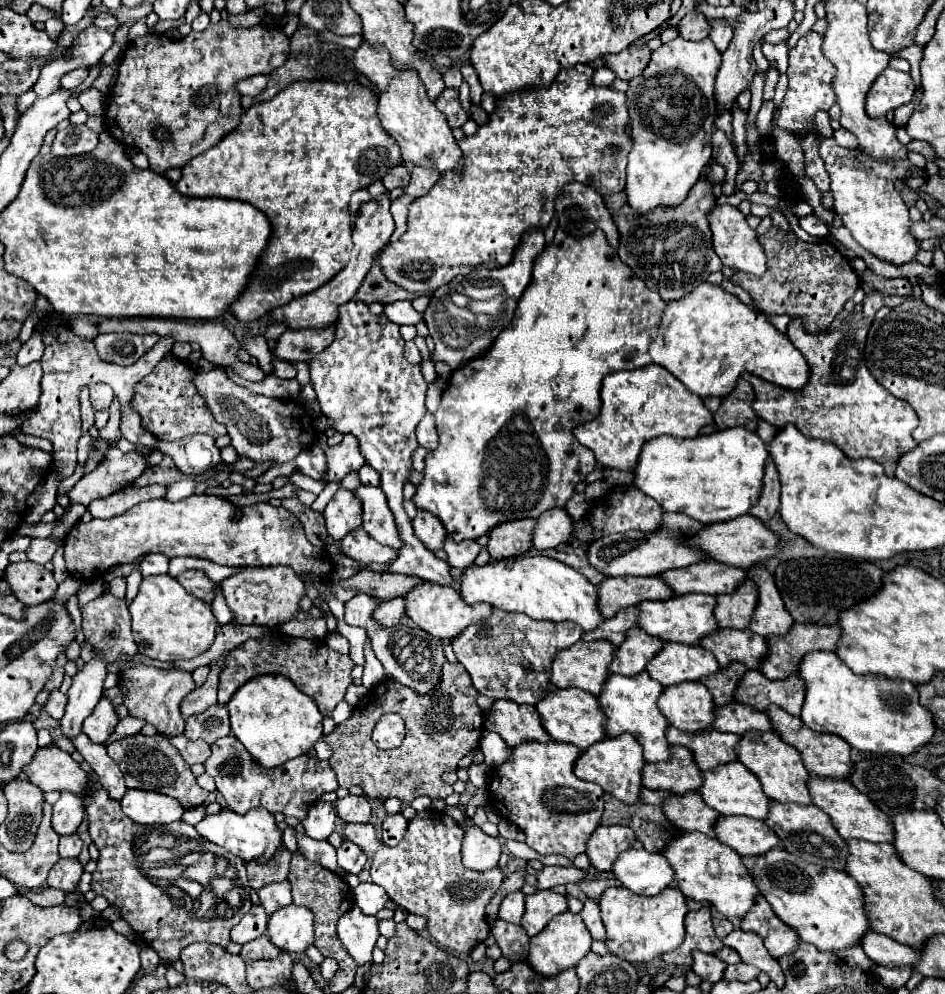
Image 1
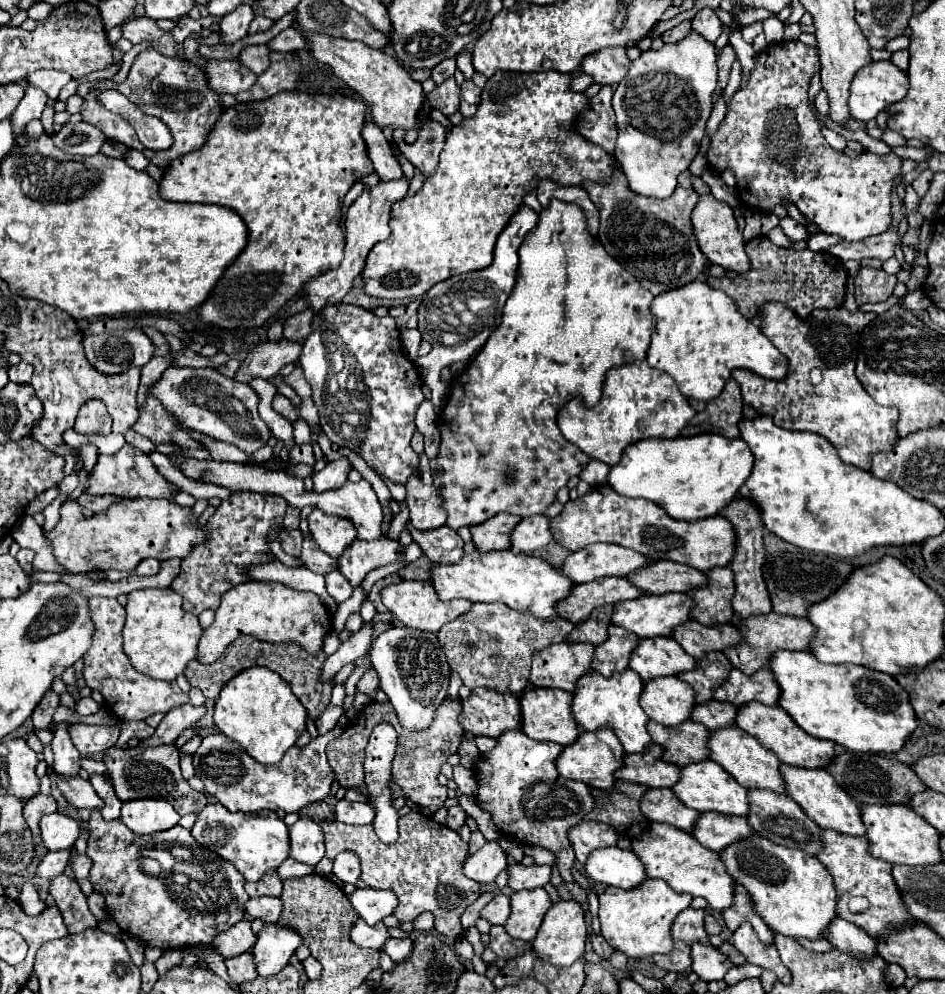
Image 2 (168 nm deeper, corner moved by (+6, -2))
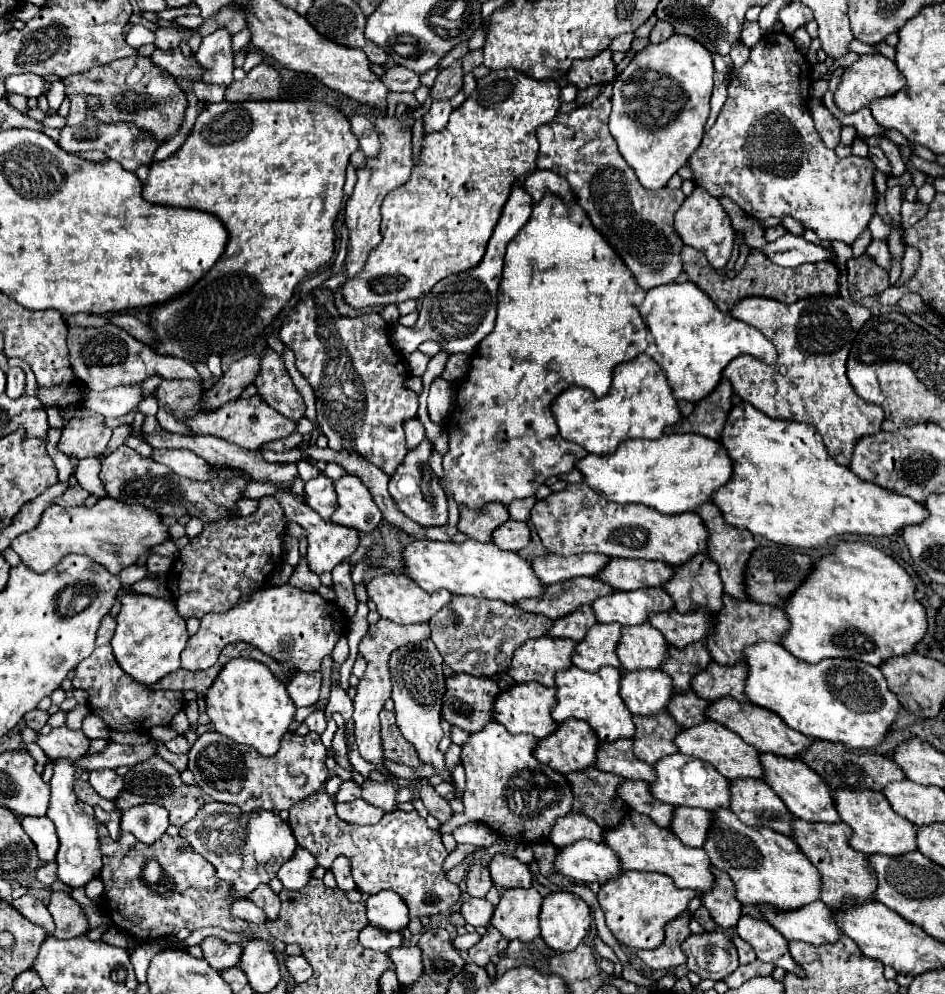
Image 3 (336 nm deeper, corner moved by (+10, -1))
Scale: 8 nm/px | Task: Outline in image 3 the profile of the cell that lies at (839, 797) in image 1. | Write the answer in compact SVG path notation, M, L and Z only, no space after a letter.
M760 754L762 766L764 766L764 782L784 800L786 808L796 816L806 822L828 822L828 824L838 824L842 822L838 816L838 810L834 806L832 790L826 786L826 782L802 760L790 760L790 758L780 758L774 754Z

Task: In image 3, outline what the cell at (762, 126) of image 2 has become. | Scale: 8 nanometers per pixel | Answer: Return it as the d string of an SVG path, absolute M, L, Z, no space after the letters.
M784 32L764 34L750 52L750 60L730 74L728 98L718 114L714 126L704 134L702 144L690 156L694 184L708 190L712 196L728 196L748 216L766 220L770 216L792 216L818 234L820 240L842 240L852 244L868 230L874 216L874 162L870 158L848 156L838 158L834 150L826 148L818 136L812 116L808 112L810 98L810 62L794 46L792 38Z

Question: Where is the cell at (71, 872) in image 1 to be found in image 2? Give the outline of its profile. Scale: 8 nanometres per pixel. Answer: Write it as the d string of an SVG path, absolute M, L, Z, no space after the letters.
M66 875L52 879L50 893L56 901L56 907L60 909L62 917L64 917L64 925L68 927L68 933L82 933L82 931L94 929L98 925L96 917L88 909L84 893L80 891L80 887L74 879L68 879Z

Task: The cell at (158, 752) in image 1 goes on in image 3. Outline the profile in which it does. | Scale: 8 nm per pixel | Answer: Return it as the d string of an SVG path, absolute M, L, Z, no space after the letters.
M154 754L152 758L140 762L128 770L128 774L124 776L124 788L116 798L116 806L120 810L132 808L132 806L138 806L144 802L164 806L170 812L170 824L184 826L204 806L204 796L202 796L202 790L198 786L184 784L180 780L180 772L174 766L170 766L166 760L162 760L158 754Z

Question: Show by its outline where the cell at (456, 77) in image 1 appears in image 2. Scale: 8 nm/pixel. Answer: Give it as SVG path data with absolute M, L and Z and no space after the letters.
M446 59L446 61L438 63L438 65L432 69L432 75L430 75L430 77L432 77L436 83L442 83L442 81L446 81L448 77L452 77L454 71L456 71L456 61L454 61L454 59Z

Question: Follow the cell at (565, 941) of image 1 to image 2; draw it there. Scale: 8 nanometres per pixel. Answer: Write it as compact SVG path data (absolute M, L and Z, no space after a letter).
M574 899L558 901L558 903L552 903L552 907L548 909L548 913L546 913L546 917L538 929L538 935L532 941L532 949L546 963L552 963L556 967L570 967L578 957L584 955L586 935L588 935L588 929L586 929L582 905Z

